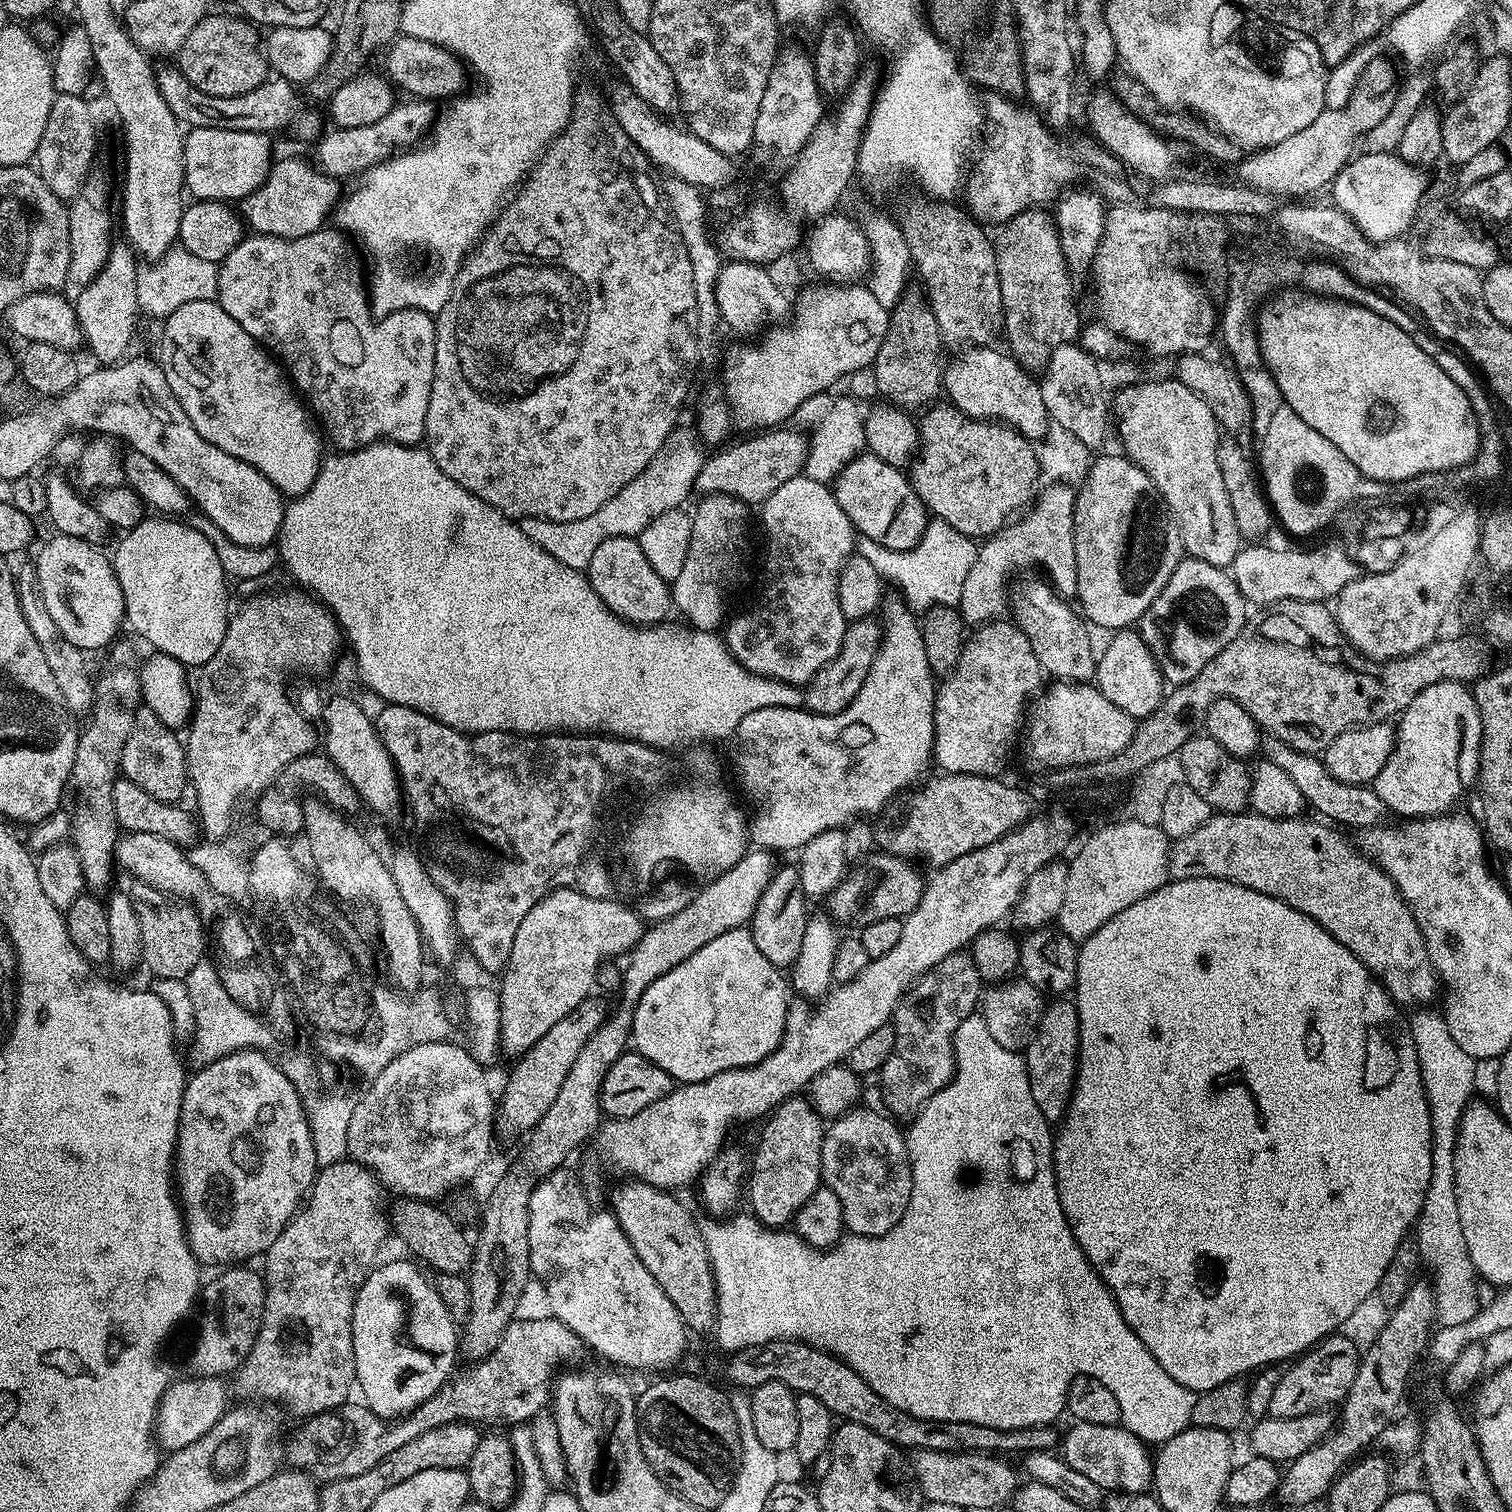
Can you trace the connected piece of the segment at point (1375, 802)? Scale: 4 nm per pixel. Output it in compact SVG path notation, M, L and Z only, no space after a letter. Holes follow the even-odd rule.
M1271 738L1263 741L1262 752L1267 760L1274 762L1274 766L1278 766L1294 781L1294 786L1298 786L1298 790L1302 790L1305 805L1309 809L1313 808L1317 812L1313 812L1317 817L1333 825L1343 826L1345 829L1363 830L1377 827L1383 821L1380 819L1386 816L1384 803L1382 798L1378 798L1375 787L1338 782L1338 778L1330 774L1330 770L1324 765L1319 755L1299 752L1286 746L1286 742ZM1340 824L1345 824L1345 826Z

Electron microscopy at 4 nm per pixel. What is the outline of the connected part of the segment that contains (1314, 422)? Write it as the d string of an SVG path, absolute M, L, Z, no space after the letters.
M1288 290L1280 296L1268 309L1266 307L1259 313L1259 339L1261 346L1261 356L1264 359L1264 366L1268 369L1271 383L1280 392L1283 403L1306 426L1313 430L1318 430L1318 434L1338 446L1346 458L1358 466L1364 477L1372 480L1380 480L1383 483L1398 483L1400 480L1408 480L1416 475L1430 474L1434 471L1452 471L1455 468L1463 468L1470 464L1474 457L1480 453L1480 421L1476 419L1475 412L1470 406L1470 398L1462 394L1460 387L1447 376L1446 370L1438 366L1435 356L1426 354L1418 346L1414 335L1402 330L1390 322L1389 318L1384 318L1376 314L1374 310L1367 309L1366 306L1354 304L1350 301L1339 300L1331 296L1320 296L1305 294L1300 290Z

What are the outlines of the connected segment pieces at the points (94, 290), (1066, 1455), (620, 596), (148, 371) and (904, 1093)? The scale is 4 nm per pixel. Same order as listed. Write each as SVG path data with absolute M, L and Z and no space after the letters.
M124 242L113 243L108 251L108 260L98 270L97 276L93 278L81 293L74 299L76 317L80 323L80 334L83 343L97 356L100 362L116 362L125 355L128 342L132 338L132 327L136 324L138 309L136 306L136 274L138 271L138 257L131 247Z
M1076 1422L1071 1426L1073 1428L1062 1436L1062 1457L1074 1470L1078 1470L1108 1492L1140 1494L1151 1485L1153 1457L1144 1441L1139 1440L1133 1432L1114 1424L1094 1426Z
M630 536L606 538L590 558L586 575L590 586L605 606L630 624L659 624L669 619L668 611L673 611L669 581L663 580L650 566L639 539Z
M136 356L133 360L129 358L121 359L119 362L113 363L111 366L96 366L92 368L92 371L96 373L96 412L100 412L100 434L105 437L113 438L117 436L120 440L125 440L128 443L127 447L131 451L137 452L138 454L146 454L146 458L150 458L150 462L154 462L154 466L158 466L166 474L170 476L182 488L187 494L189 501L198 509L198 512L209 519L210 522L214 522L218 529L222 530L226 538L230 538L230 541L236 542L241 546L250 547L264 547L271 545L275 541L276 537L280 535L280 523L284 520L284 510L286 507L285 501L282 499L279 490L268 483L260 473L255 472L252 467L248 464L243 464L241 460L235 460L230 454L220 452L212 444L207 444L200 437L198 432L192 428L192 424L184 416L180 403L175 400L172 396L172 391L168 388L168 383L164 377L164 371L161 370L159 363L155 359L143 360L142 357Z
M961 950L942 958L942 962L935 964L900 999L890 1021L894 1030L894 1050L890 1050L890 1058L886 1058L878 1073L880 1092L884 1095L883 1107L893 1117L915 1116L927 1100L952 1081L956 1072L952 1039L960 1023L977 1011L981 997L978 966L974 966L967 951Z

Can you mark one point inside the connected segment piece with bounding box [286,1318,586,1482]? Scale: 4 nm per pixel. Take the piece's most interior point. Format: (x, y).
(509, 1385)

